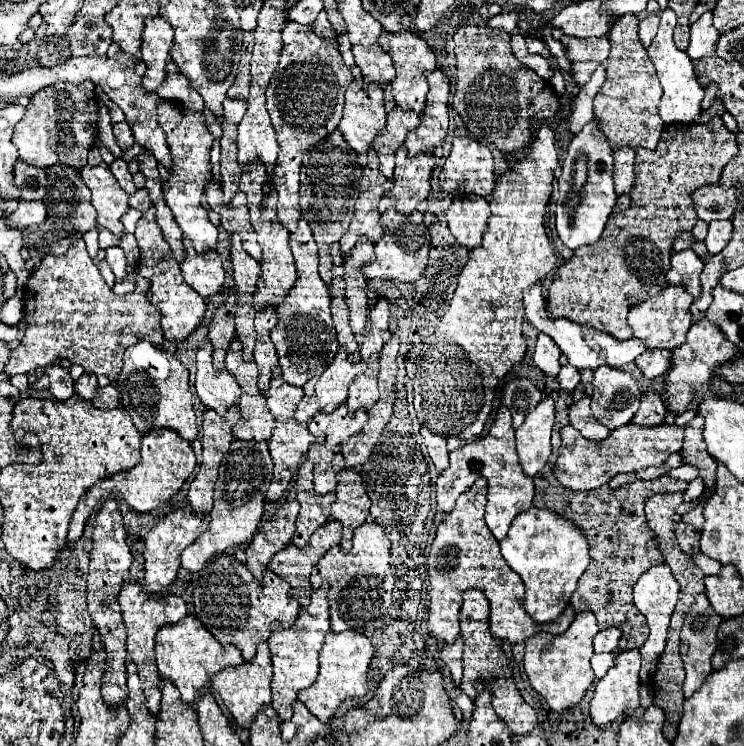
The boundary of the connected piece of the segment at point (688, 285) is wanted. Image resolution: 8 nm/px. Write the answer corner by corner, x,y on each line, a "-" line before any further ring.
684,250
684,252
676,252
672,256
672,266
666,274
666,280
670,286
682,286
686,288
688,294
692,294
694,298
700,296
700,272
704,268
704,262
692,252
692,250

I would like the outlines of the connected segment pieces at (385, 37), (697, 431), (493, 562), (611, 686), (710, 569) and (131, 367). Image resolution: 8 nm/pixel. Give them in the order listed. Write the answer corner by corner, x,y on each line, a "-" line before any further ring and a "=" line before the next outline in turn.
406,16
402,18
402,30
396,34
384,32
380,36
380,46
392,56
394,62
394,70
396,70
396,78
392,82
392,92
394,92
394,100
396,106
400,110
414,110
416,114
424,112
424,104
426,104
426,92
428,92
428,82
426,82
426,74
436,70
436,54
430,50
430,46
416,34
412,34
412,20
=
698,414
694,420
686,424
686,438
684,438
684,462
692,464
700,470
700,476
704,478
704,488
706,488
706,500
714,494
716,486
716,468
718,462
706,452
706,442
702,438
702,428
704,428
704,418
=
480,476
474,485
456,500
456,508
438,524
438,532
430,552
432,556
438,556
440,562
440,602
458,602
458,606
462,606
462,596
468,588
482,588
486,598
490,600
490,634
496,640
506,640
510,644
524,642
540,630
548,634
566,632
570,622
574,620
574,610
570,608
566,608
558,622
544,624
544,628
538,622
534,622
532,630
532,618
524,610
525,586
520,576
502,558
500,546
484,522
486,496
487,480
=
640,648
620,652
618,664
608,670
604,678
598,680
594,698
590,702
590,716
596,726
614,722
628,708
640,706
=
698,552
698,554
694,556
694,562
696,562
696,566
698,566
706,576
714,576
714,574
718,574
720,568
722,568
720,562
716,562
716,560
708,558
708,556
702,556
702,552
=
146,340
132,344
124,352
124,368
120,372
116,388
120,392
120,408
124,408
132,416
132,422
140,434
170,428
188,442
196,440
198,426
192,408
188,370
172,354
164,352
162,348
156,348

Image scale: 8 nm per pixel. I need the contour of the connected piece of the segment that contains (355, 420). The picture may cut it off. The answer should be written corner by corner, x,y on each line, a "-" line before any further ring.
342,406
342,408
336,408
336,412
332,414
314,416
314,420
308,424
308,430
318,438
318,442
336,450
344,440
348,440
350,436
356,436
366,424
366,420
368,420
368,414
364,410
350,414
346,406

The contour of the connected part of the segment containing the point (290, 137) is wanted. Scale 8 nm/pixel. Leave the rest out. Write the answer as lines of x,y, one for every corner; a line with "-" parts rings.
288,20
284,28
284,50
280,64
266,90
266,108
278,136
278,160
274,170
274,190
278,194
278,218
284,218
284,202
298,202
298,170
306,152
332,134
342,118
344,92
352,82
334,38
320,38
312,26

